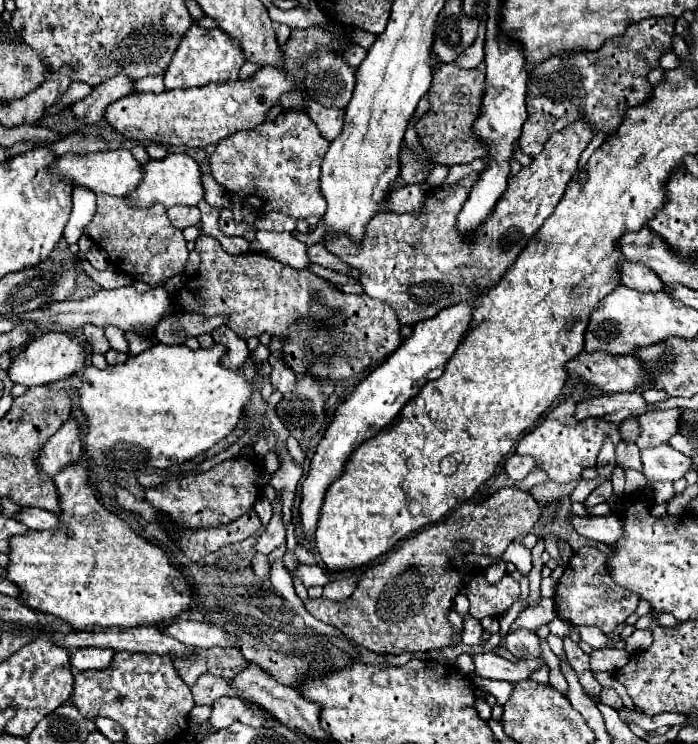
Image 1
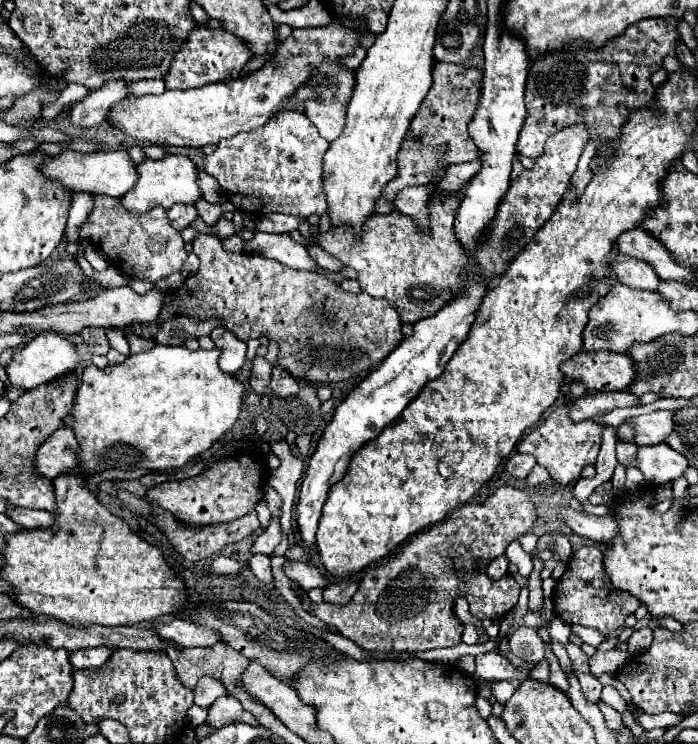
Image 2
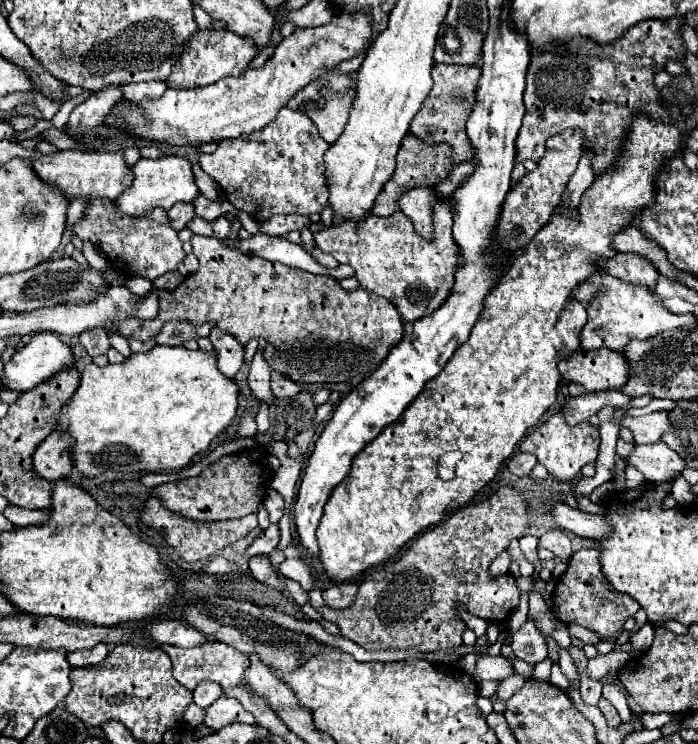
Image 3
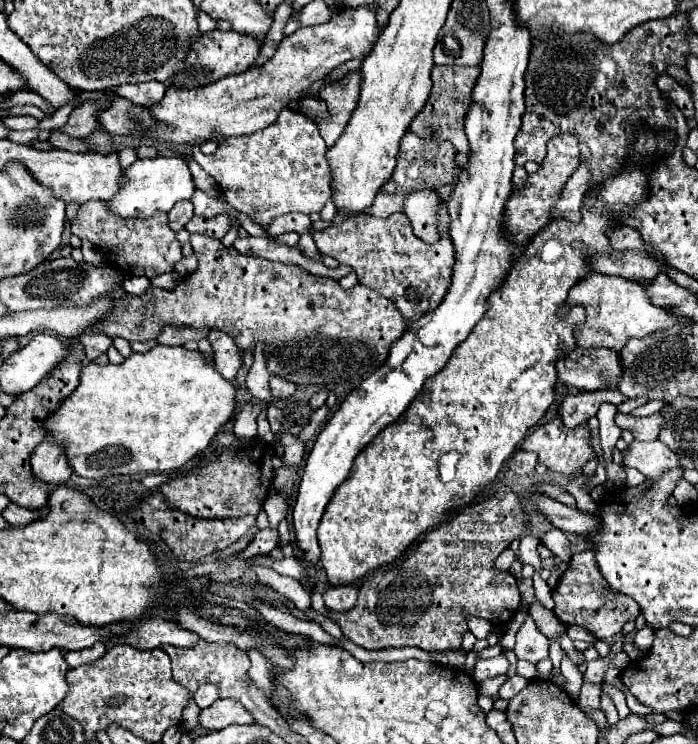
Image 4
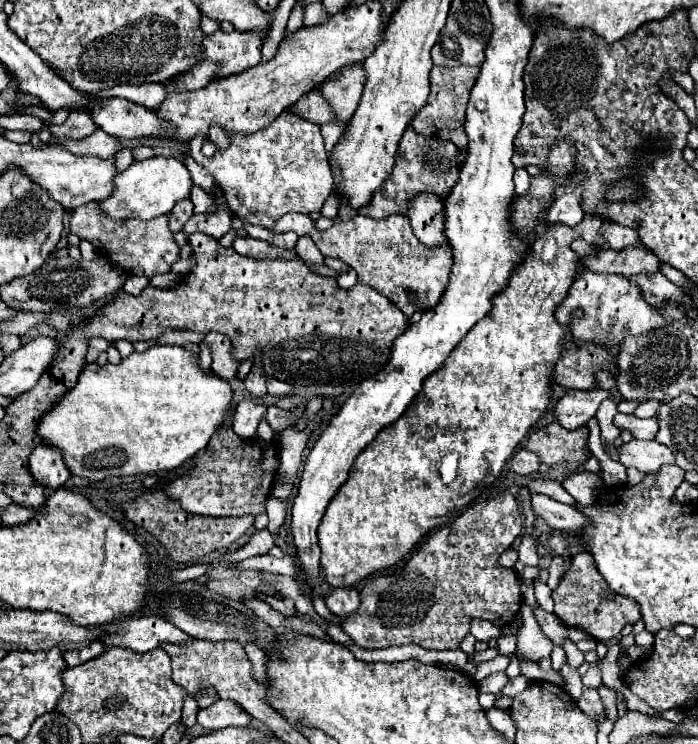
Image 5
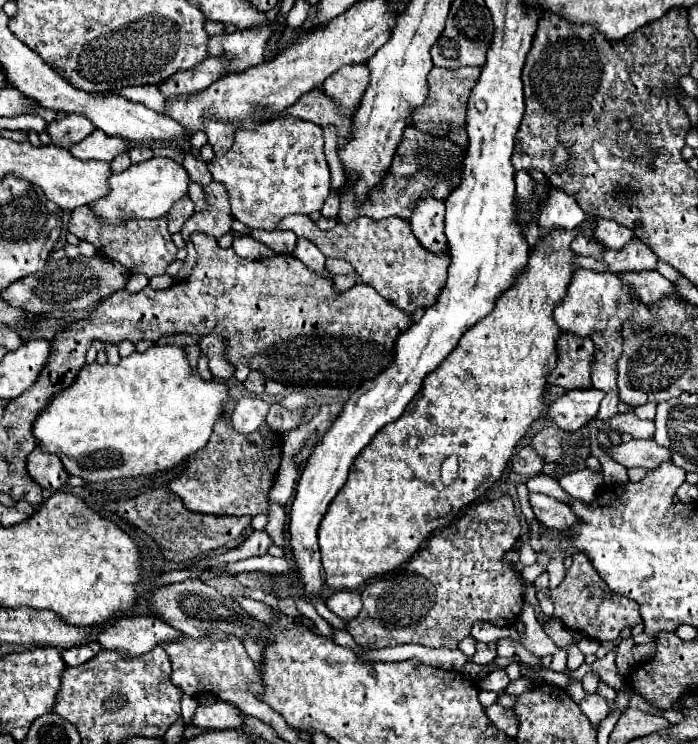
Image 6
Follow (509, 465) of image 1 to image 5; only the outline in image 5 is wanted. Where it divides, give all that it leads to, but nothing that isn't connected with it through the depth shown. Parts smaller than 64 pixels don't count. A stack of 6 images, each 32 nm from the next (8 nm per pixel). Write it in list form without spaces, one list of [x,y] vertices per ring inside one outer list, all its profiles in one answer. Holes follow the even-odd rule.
[[[518,450],[512,460],[510,460],[510,468],[516,472],[516,474],[522,474],[522,476],[528,476],[528,474],[534,474],[540,466],[540,460],[534,452],[530,450]]]

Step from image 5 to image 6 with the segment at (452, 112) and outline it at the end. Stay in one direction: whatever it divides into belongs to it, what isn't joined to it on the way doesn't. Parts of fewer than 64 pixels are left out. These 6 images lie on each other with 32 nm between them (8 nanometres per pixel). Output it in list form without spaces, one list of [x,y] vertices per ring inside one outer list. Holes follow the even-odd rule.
[[[434,66],[430,70],[430,76],[428,76],[430,94],[428,94],[426,102],[420,108],[416,108],[412,114],[414,126],[418,130],[422,130],[424,134],[448,138],[448,140],[456,142],[458,146],[466,146],[468,144],[468,136],[464,130],[466,104],[468,104],[470,90],[476,84],[478,76],[480,76],[480,68],[474,68],[474,66],[462,66],[456,70],[444,70],[444,68]]]

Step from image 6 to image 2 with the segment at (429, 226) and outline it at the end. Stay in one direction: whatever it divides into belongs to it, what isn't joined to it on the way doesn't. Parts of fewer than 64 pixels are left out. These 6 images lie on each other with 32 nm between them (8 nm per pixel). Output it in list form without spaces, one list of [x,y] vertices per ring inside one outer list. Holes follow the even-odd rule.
[[[408,186],[404,190],[400,190],[392,202],[394,210],[400,214],[408,214],[412,218],[416,218],[422,226],[422,230],[426,230],[428,224],[428,212],[426,212],[426,202],[432,194],[432,186]]]

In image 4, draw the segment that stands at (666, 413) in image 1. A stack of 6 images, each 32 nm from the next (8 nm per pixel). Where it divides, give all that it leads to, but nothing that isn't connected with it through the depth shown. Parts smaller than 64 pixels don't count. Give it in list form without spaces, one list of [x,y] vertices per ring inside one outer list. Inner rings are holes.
[[[660,412],[644,418],[634,418],[630,414],[616,414],[616,424],[620,428],[626,428],[634,434],[634,440],[638,442],[652,442],[658,440],[658,434],[664,428],[664,416]]]

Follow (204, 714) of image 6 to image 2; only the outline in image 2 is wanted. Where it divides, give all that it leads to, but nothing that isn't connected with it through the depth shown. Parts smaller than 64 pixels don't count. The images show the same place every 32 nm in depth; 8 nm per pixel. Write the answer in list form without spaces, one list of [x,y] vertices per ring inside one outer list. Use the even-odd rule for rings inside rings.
[[[222,696],[218,698],[212,706],[210,706],[210,714],[208,714],[208,724],[212,728],[224,728],[228,724],[234,724],[234,722],[244,722],[244,724],[250,724],[250,726],[260,726],[258,718],[244,710],[244,706],[240,704],[240,700],[236,700],[234,696]]]

